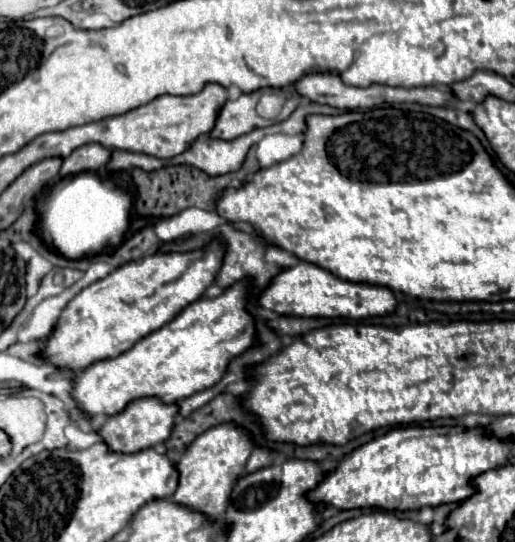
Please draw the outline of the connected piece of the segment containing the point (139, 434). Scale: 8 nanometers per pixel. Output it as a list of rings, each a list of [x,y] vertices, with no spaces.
[[[140,397],[126,405],[124,411],[108,417],[108,421],[100,427],[102,439],[112,447],[112,451],[120,453],[136,453],[148,447],[154,447],[158,443],[164,443],[174,427],[174,419],[178,415],[176,403],[164,403],[158,397]]]

